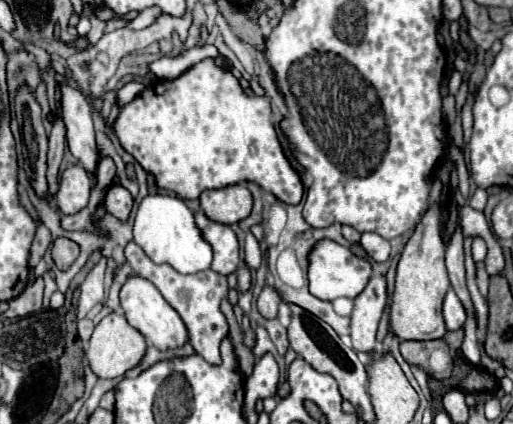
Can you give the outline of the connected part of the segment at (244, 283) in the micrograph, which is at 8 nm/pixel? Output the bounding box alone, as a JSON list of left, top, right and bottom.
[236,263,250,293]

